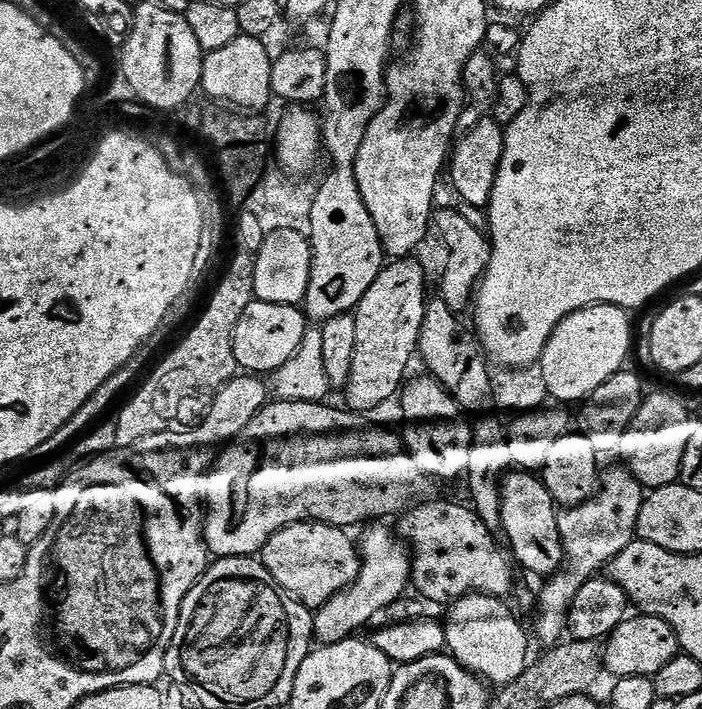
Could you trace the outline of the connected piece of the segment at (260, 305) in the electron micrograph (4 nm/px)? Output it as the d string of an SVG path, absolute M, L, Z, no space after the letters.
M253 299L252 304L246 306L242 318L238 318L238 326L234 326L234 358L237 365L248 374L273 374L294 358L309 327L305 313L297 305Z

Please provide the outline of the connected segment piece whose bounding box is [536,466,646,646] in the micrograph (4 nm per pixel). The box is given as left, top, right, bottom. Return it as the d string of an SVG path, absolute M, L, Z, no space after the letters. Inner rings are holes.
M617 466L617 468L612 468L608 473L601 475L598 480L598 487L594 495L591 496L586 502L582 502L578 506L573 508L563 509L556 517L556 525L558 526L558 534L560 535L560 541L564 547L564 559L566 561L563 568L559 572L554 573L554 575L547 577L543 581L544 589L540 592L540 601L536 604L536 636L538 639L544 643L544 646L555 646L565 639L566 633L568 631L568 615L570 614L570 606L574 602L574 594L578 594L578 590L582 590L582 586L586 586L586 582L592 579L593 576L603 573L607 569L608 565L611 564L614 558L618 558L618 554L622 554L622 550L626 550L626 546L630 546L632 540L637 539L636 527L638 526L638 514L642 510L644 505L644 498L646 495L646 489L643 484L639 484L636 481L636 477L628 471L627 468L623 466Z

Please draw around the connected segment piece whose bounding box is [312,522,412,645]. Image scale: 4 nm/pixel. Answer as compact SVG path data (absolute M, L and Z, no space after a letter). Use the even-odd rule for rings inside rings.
M376 522L363 529L364 537L359 537L360 573L354 584L340 592L330 602L315 609L312 618L312 635L321 645L337 644L353 639L359 628L364 628L375 616L379 617L390 606L390 602L401 599L409 591L412 578L412 558L410 549L395 531L387 528L387 523Z

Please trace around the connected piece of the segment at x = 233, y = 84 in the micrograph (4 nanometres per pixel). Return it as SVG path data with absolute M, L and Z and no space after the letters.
M241 34L234 38L222 50L214 50L204 57L204 73L200 79L200 88L212 100L236 110L264 110L274 97L270 86L273 53L268 53L267 43L253 36Z

